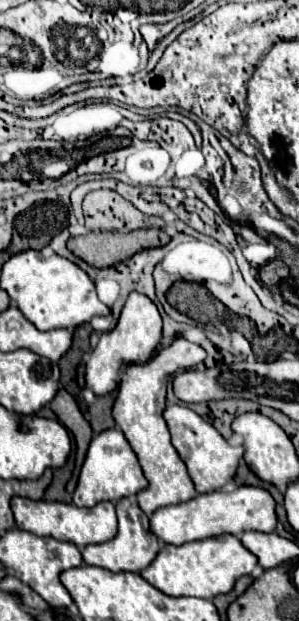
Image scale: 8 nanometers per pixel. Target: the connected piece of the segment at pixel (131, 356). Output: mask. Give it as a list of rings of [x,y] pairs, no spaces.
[[[131,292],[117,326],[99,338],[91,358],[87,360],[87,372],[85,372],[87,386],[97,396],[113,392],[119,386],[121,370],[125,364],[143,364],[151,358],[151,354],[155,352],[155,348],[161,340],[161,328],[163,328],[163,320],[157,310],[157,304],[145,294]]]

